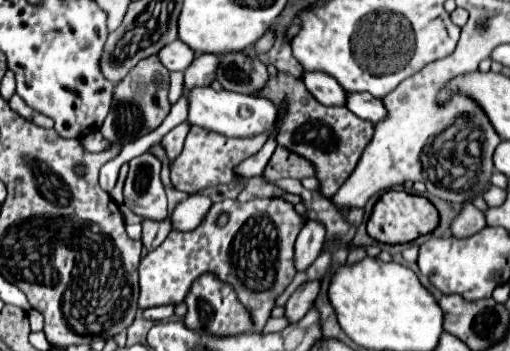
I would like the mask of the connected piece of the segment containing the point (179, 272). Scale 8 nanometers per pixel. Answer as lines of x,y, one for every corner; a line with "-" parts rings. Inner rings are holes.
261,198
245,204
237,200
215,202
197,232
171,232
159,248
145,254
139,264
139,306
177,306
201,274
213,274
233,286
239,302
251,314
253,332
261,332
275,306
275,298
295,276
293,246
301,226
303,216
295,212
293,204
281,198
-
223,212
229,220
225,226
217,226
217,218

